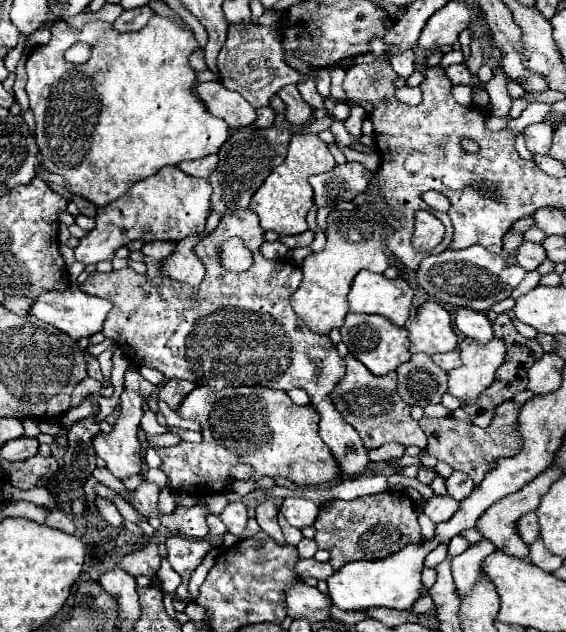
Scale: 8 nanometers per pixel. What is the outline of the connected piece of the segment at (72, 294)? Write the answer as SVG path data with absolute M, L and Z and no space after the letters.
M71 286L65 292L57 292L57 290L45 292L41 296L41 300L37 300L33 304L31 314L37 316L43 322L55 326L57 330L69 334L73 340L81 340L85 336L91 336L95 332L101 332L101 326L103 326L103 322L105 322L105 318L109 314L109 310L111 310L111 302L109 300L97 298L97 296L89 296L89 294L81 292L79 288Z

